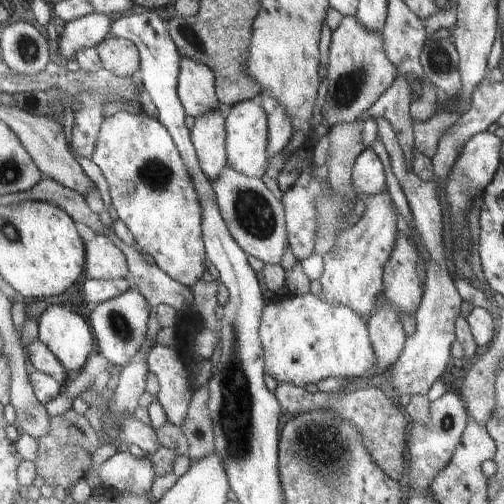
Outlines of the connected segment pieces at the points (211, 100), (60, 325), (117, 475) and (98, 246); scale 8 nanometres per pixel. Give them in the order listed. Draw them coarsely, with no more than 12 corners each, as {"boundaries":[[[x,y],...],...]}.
{"boundaries":[[[183,57],[178,96],[199,117],[218,109],[211,66]],[[52,305],[39,338],[71,375],[96,352],[95,333],[71,307]],[[121,449],[97,469],[106,486],[123,493],[152,492],[150,456]],[[106,235],[87,244],[92,279],[131,279],[126,253]]]}

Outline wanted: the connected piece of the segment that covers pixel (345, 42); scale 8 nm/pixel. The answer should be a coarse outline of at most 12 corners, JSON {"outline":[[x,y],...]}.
{"outline":[[355,16],[331,32],[321,113],[356,121],[392,86],[381,34]]}

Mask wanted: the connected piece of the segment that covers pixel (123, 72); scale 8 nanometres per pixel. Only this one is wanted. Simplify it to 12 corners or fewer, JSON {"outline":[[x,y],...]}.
{"outline":[[108,37],[100,51],[119,77],[140,74],[143,58],[132,40]]}

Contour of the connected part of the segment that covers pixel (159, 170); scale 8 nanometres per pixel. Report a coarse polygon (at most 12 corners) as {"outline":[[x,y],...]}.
{"outline":[[118,111],[92,160],[143,251],[193,288],[203,206],[168,127]]}

